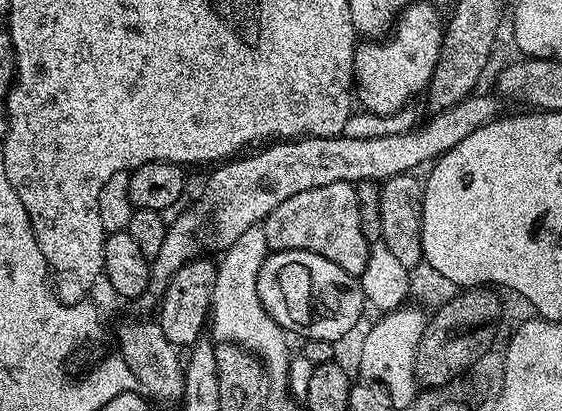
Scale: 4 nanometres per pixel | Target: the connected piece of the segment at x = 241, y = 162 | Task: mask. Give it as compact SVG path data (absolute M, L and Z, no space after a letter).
M474 95L463 99L463 103L455 107L436 112L426 125L410 133L385 133L382 137L342 135L285 139L260 148L263 150L259 153L250 152L218 164L214 168L217 170L206 179L201 198L190 209L183 210L174 221L168 222L163 247L151 261L152 292L157 295L164 293L175 271L188 261L198 260L204 249L224 251L233 248L235 239L239 239L243 231L265 222L267 215L271 215L283 199L291 199L291 195L299 191L311 191L311 187L327 187L327 183L344 181L380 183L400 173L413 173L420 165L428 166L451 151L455 143L463 143L471 131L498 116L498 98L493 97Z

